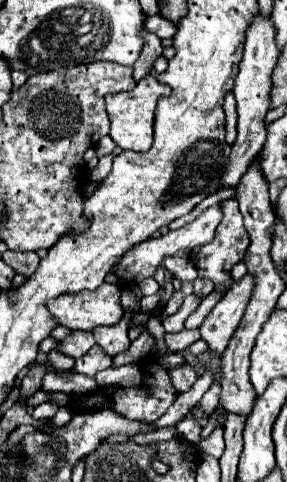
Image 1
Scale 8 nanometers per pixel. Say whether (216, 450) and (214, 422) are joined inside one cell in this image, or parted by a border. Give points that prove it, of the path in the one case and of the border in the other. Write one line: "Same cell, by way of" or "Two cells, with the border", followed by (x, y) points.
Two cells, with the border (202, 439), (209, 438), (209, 436), (218, 429), (223, 430)

